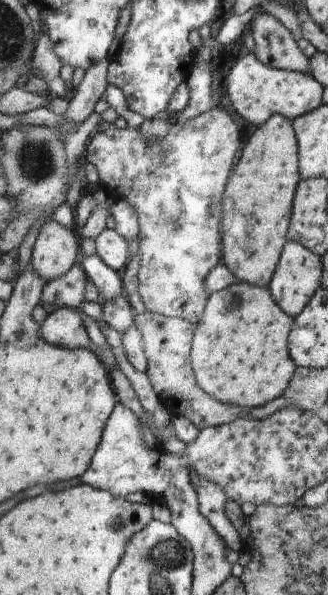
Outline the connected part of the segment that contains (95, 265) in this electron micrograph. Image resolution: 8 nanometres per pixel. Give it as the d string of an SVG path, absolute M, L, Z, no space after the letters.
M82 254L80 261L86 276L92 280L92 283L96 285L96 289L102 293L104 302L108 301L110 303L110 300L114 299L116 295L123 294L122 274L108 267L98 257L98 254Z

